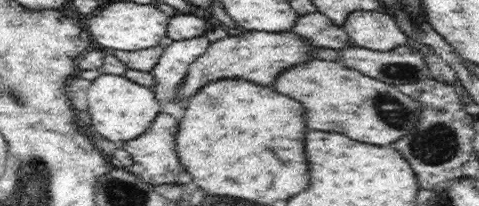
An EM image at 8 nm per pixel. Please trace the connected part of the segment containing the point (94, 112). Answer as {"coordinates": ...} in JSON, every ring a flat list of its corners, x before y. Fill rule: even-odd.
{"coordinates":[[101,73,91,81,87,91,87,109,91,116,91,126,108,141,121,145,144,134,161,112,152,88,134,83,122,75]]}

